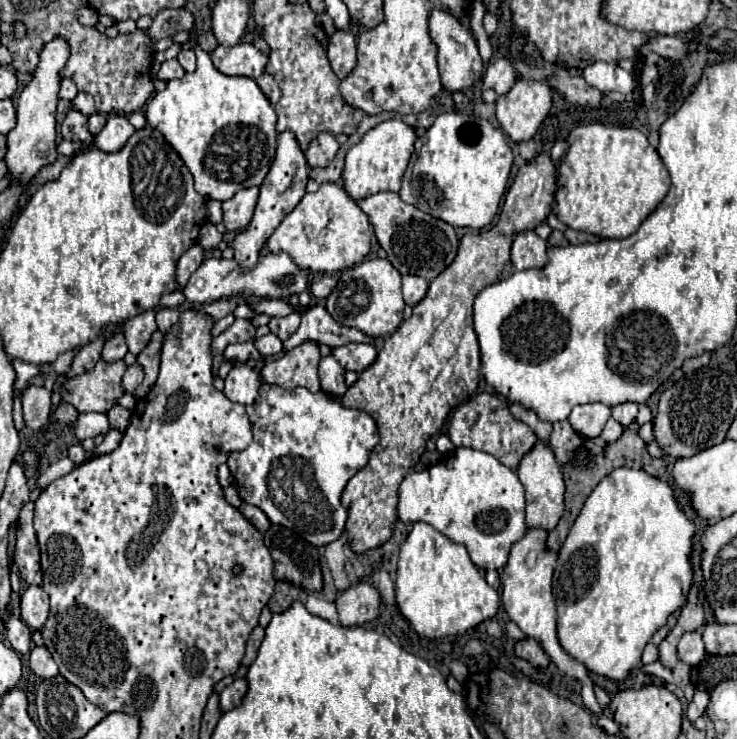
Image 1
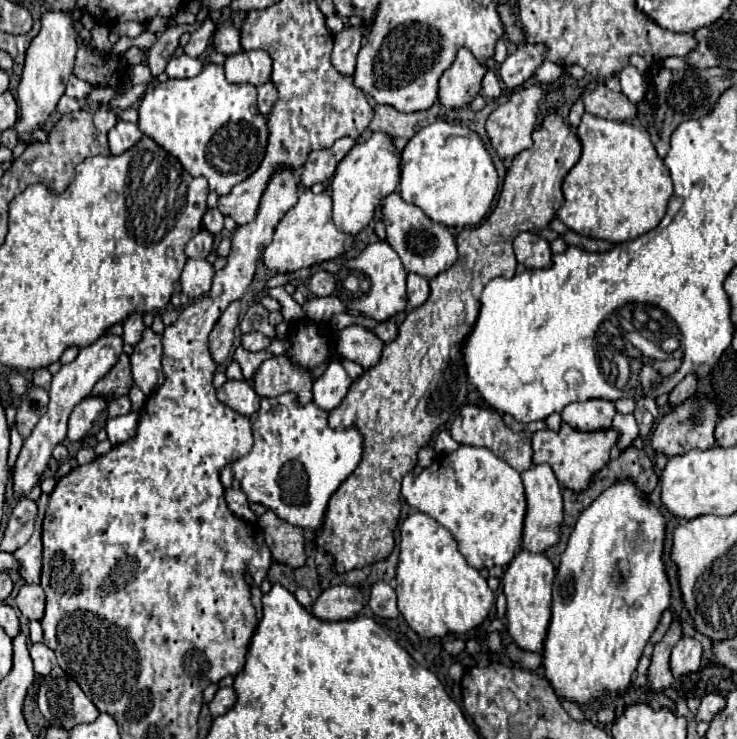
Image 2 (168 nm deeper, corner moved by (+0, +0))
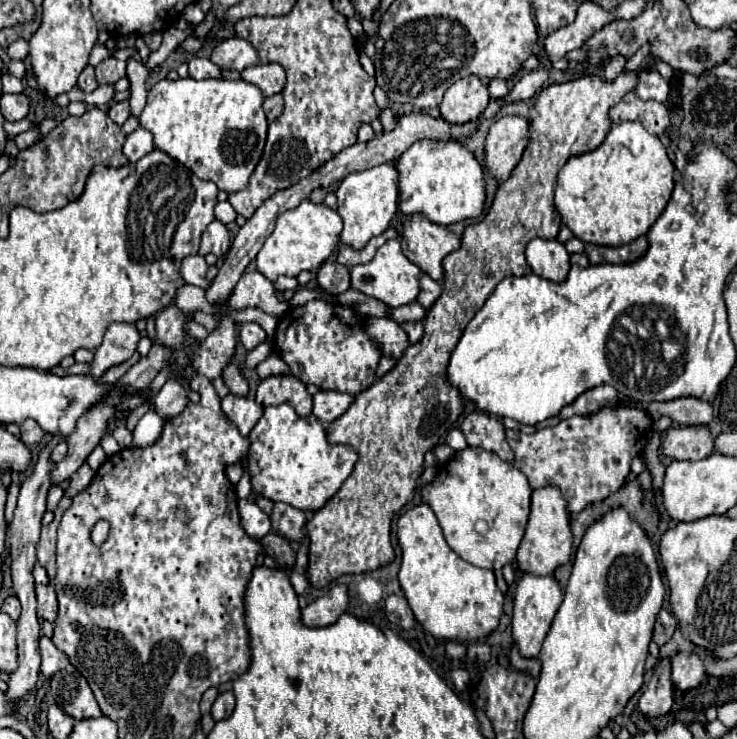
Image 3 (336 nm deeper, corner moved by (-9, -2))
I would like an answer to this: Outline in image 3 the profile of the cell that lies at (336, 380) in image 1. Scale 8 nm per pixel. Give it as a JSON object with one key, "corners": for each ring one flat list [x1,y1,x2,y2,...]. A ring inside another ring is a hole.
{"corners":[[321,390,313,396,313,416,317,416,323,424,331,424,339,418,351,404,355,396,337,390]]}

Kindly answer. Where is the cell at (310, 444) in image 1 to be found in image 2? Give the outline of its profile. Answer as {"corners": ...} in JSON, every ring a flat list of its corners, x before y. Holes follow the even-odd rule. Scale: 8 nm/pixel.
{"corners":[[294,394,262,398,260,410,250,416,250,422,254,446,232,464,234,478,250,502,264,504,294,526,318,532,330,496,362,460,360,432,356,428,332,430,324,410,314,402,298,406]]}

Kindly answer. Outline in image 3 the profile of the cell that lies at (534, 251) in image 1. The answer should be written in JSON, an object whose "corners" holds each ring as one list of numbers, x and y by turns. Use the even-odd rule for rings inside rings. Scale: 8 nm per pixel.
{"corners":[[533,238,525,250,527,262,535,274,541,278,563,282,569,274,569,254,565,246,557,240]]}

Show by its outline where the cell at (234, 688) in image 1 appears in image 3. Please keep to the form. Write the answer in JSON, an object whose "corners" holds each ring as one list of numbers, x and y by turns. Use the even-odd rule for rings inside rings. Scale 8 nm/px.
{"corners":[[223,692,223,694,219,694,219,698,215,700,215,704,213,704,213,708,211,708,213,720,219,722,219,720,231,716,233,708,235,708,235,694,233,694,233,692]]}

